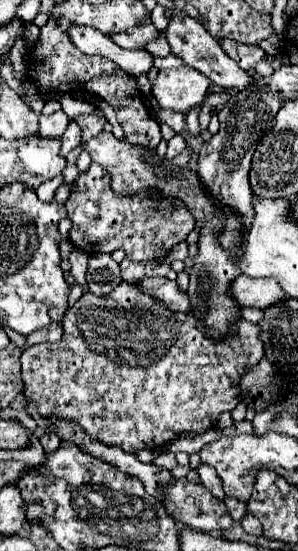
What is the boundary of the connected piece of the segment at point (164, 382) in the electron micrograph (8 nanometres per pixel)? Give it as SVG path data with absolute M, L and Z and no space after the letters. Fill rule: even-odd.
M122 282L118 284L108 296L94 296L92 292L86 292L82 294L82 298L68 308L64 320L62 320L62 328L64 328L64 336L60 342L56 344L34 344L34 346L28 346L24 350L24 356L22 356L22 380L24 380L24 394L26 394L26 400L30 404L34 404L36 412L40 416L58 416L58 420L66 420L66 422L74 422L78 424L90 438L94 440L100 440L104 444L110 444L110 446L118 446L122 448L124 452L140 452L144 448L148 450L156 450L160 446L168 446L172 440L176 440L180 434L186 434L186 432L194 432L194 434L202 434L210 428L214 428L218 424L218 418L222 412L230 412L236 408L236 404L240 402L240 382L242 382L242 376L246 372L250 372L254 366L258 366L258 362L264 358L264 348L262 348L262 342L258 340L258 326L252 324L252 322L246 322L246 320L236 320L236 330L234 332L228 332L224 338L220 340L214 340L212 336L206 334L206 328L204 324L194 318L192 314L180 314L180 312L170 312L170 308L166 308L158 298L146 294L144 290L136 288L134 284L128 284L128 282Z

